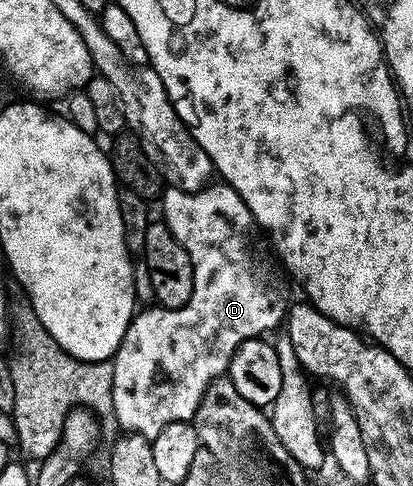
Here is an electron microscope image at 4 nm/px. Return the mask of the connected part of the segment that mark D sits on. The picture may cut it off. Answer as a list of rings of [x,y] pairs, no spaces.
[[[223,181],[209,182],[198,191],[183,191],[165,186],[159,196],[162,221],[174,233],[178,245],[186,249],[192,262],[194,285],[190,301],[184,307],[152,305],[149,311],[137,310],[110,362],[114,369],[114,413],[117,428],[125,432],[153,437],[171,422],[189,422],[195,415],[206,389],[227,372],[230,361],[247,339],[267,336],[276,326],[283,324],[290,306],[284,292],[284,279],[277,256],[256,224],[246,201],[236,190]]]

